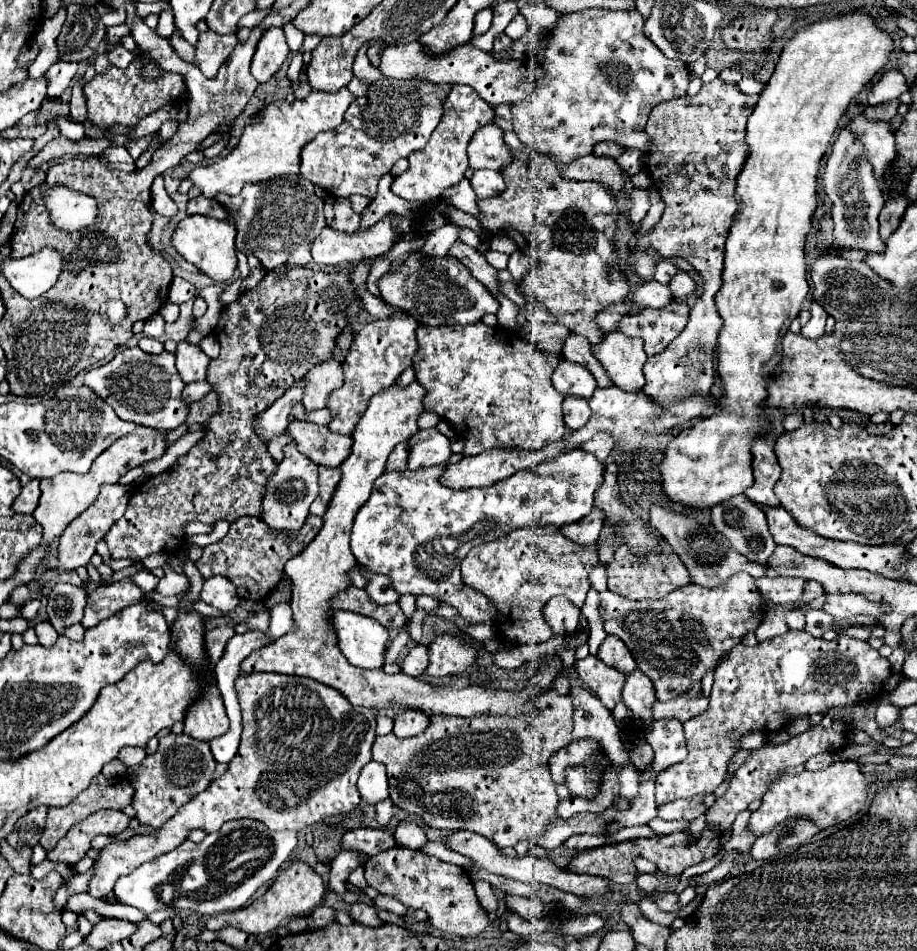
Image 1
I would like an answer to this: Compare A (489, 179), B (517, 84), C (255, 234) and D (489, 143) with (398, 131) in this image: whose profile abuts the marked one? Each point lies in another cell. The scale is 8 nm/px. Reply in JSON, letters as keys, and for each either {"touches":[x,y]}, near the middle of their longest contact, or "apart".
{"A":"apart","B":{"touches":[419,79]},"C":{"touches":[307,178]},"D":"apart"}

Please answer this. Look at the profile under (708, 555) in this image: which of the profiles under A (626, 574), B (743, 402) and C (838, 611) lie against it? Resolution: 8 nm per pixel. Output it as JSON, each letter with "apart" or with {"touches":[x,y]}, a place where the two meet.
{"A":{"touches":[680,559]},"B":{"touches":[693,511]},"C":"apart"}

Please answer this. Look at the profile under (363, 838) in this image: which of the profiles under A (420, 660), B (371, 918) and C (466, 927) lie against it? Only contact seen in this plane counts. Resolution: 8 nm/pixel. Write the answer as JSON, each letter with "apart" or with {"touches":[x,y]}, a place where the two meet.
{"A":"apart","B":"apart","C":{"touches":[382,850]}}

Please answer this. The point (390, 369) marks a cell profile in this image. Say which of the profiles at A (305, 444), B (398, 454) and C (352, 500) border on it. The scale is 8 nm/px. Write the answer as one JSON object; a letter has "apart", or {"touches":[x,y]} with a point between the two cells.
{"A":{"touches":[337,433]},"B":"apart","C":{"touches":[368,405]}}

